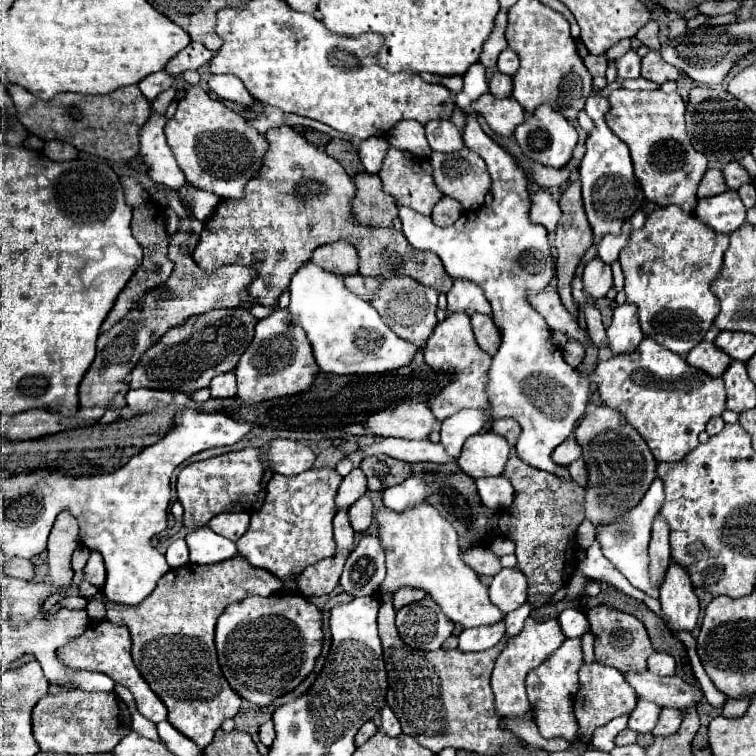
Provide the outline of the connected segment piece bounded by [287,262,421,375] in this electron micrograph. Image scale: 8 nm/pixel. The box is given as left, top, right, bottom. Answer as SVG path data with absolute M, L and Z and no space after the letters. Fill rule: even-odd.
M305 262L295 272L289 294L291 302L287 312L291 314L291 322L301 326L309 336L315 361L322 372L336 375L385 373L409 364L421 350L389 330L377 310L367 300L349 292L337 274L321 270L313 262ZM349 324L355 330L353 334L349 334Z

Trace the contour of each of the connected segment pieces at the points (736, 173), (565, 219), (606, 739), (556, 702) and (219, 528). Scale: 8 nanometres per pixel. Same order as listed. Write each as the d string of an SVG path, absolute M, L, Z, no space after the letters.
M729 162L729 164L725 164L725 166L721 166L721 172L723 172L723 178L725 178L725 184L729 186L729 188L733 188L733 190L737 190L741 184L745 184L745 182L753 182L751 178L749 178L749 174L737 164L737 162Z
M571 182L569 188L561 194L559 198L559 206L561 206L561 220L557 224L557 230L555 230L555 250L557 250L557 292L559 292L559 298L561 302L567 306L567 310L577 318L579 316L579 310L571 298L571 278L575 274L575 268L579 264L579 260L583 258L583 254L587 252L587 248L593 244L593 232L591 232L591 226L587 222L587 216L585 216L585 210L583 210L583 202L581 202L581 182Z
M625 714L614 718L609 724L605 724L605 726L599 726L593 732L593 736L589 740L589 746L595 748L595 750L601 750L601 752L611 752L615 748L615 740L613 738L627 727L628 718L629 715Z
M567 638L559 650L555 650L555 654L551 654L551 658L547 662L543 662L541 666L537 666L535 670L531 670L527 674L527 696L529 702L533 704L533 716L535 716L535 724L541 732L543 738L567 738L569 742L575 740L577 736L577 720L573 714L573 698L577 694L579 688L579 680L577 680L577 670L583 664L583 654L581 654L581 640L579 638Z
M237 512L237 514L217 514L211 518L209 528L233 542L237 542L249 528L249 514Z

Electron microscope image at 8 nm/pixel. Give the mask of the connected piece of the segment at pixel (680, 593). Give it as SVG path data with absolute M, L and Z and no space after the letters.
M671 564L669 574L661 584L661 610L667 626L673 632L691 632L699 618L699 600L693 592L693 584L685 568Z

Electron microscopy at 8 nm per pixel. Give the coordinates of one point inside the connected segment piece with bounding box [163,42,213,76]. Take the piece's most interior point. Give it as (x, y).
(195, 55)

